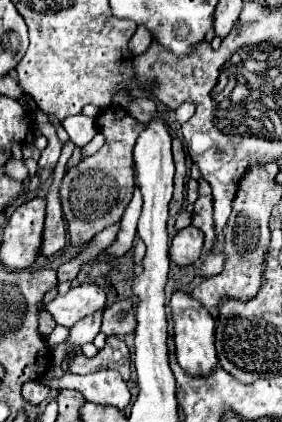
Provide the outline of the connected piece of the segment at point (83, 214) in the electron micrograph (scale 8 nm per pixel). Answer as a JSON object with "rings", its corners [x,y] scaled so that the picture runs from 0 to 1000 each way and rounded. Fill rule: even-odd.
{"rings":[[[408,251],[365,256],[344,275],[344,294],[351,308],[372,318],[365,351],[344,365],[294,374],[252,403],[238,403],[209,445],[223,512],[245,536],[245,569],[252,583],[280,592],[294,592],[344,550],[358,550],[387,531],[422,526],[422,517],[436,512],[436,498],[472,464],[472,403],[465,403],[472,346],[493,313],[514,303],[514,294],[457,275],[450,261]],[[245,427],[252,427],[252,488],[245,488]]]}

